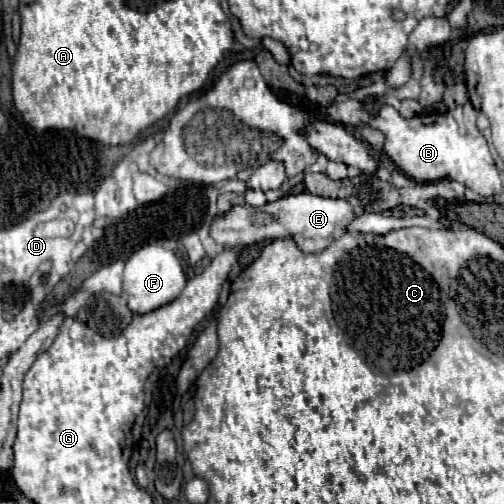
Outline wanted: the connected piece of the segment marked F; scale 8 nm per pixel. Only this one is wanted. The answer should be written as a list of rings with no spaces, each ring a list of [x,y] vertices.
[[[146,244],[138,248],[128,260],[124,268],[124,296],[128,298],[128,308],[134,314],[146,314],[156,310],[170,300],[174,300],[186,284],[186,276],[176,254],[160,244]]]

